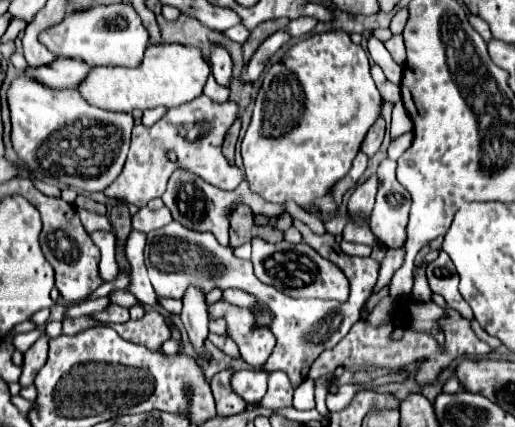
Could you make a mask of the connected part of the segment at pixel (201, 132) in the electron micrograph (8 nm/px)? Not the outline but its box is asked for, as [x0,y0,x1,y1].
[104,95,242,207]

